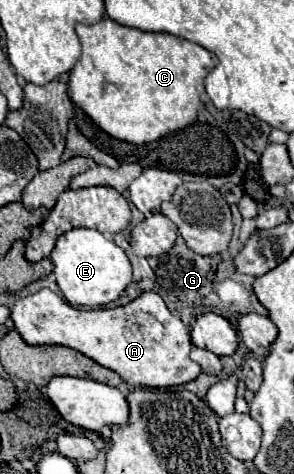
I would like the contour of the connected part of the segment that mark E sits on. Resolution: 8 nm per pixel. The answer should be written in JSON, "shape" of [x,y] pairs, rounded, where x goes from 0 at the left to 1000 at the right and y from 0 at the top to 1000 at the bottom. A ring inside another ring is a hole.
{"shape":[[[252,481],[211,494],[190,506],[170,549],[184,557],[190,595],[218,629],[245,646],[299,646],[299,650],[361,646],[401,633],[449,591],[449,561],[422,527],[395,519],[374,502],[361,502],[347,489],[306,481]]]}

